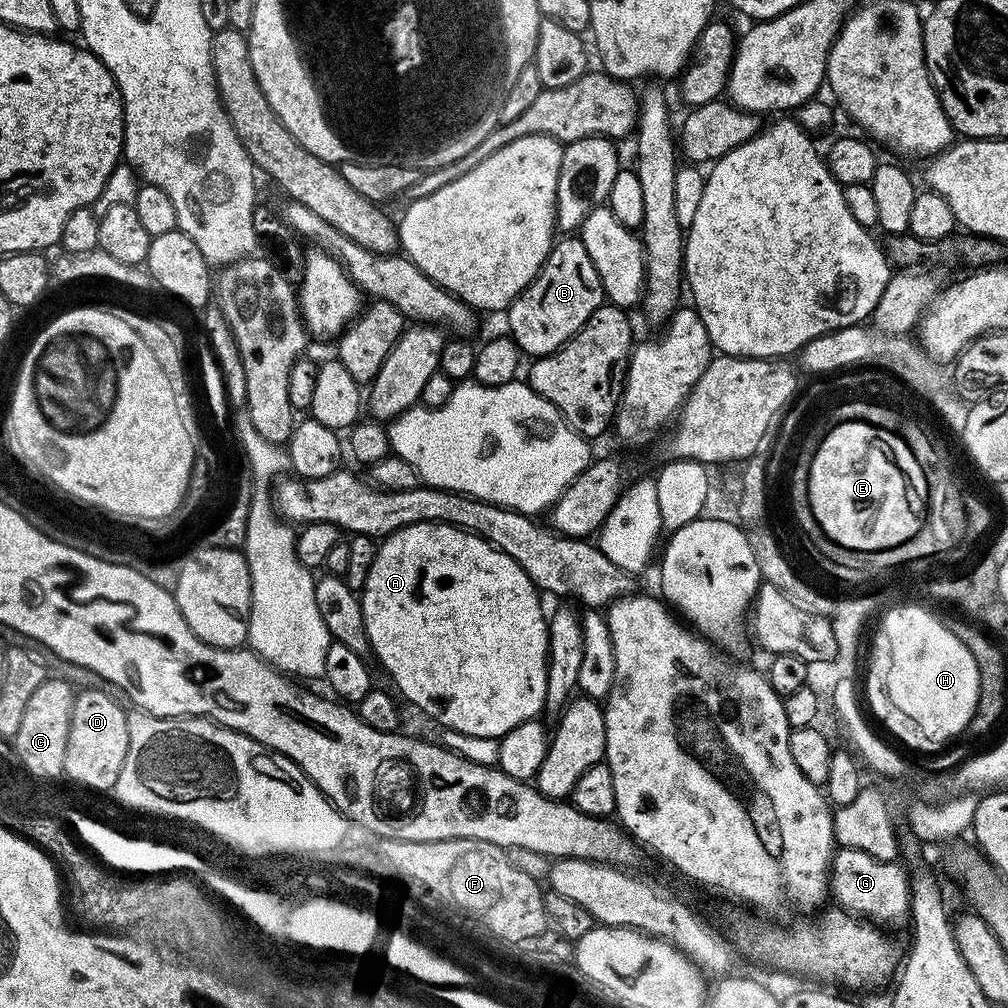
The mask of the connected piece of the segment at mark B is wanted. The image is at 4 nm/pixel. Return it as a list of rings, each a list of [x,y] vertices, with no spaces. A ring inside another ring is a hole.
[[[568,234],[560,239],[553,243],[546,262],[526,290],[522,290],[506,309],[507,335],[528,358],[545,356],[561,348],[586,326],[590,314],[606,300],[598,270],[594,270],[594,262],[590,262],[590,254],[586,254],[586,246],[582,246],[579,235]]]

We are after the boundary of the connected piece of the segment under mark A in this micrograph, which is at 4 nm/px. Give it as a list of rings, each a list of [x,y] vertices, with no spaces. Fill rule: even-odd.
[[[415,524],[402,530],[392,532],[379,541],[374,558],[374,566],[370,566],[370,574],[366,574],[366,582],[360,596],[362,614],[366,622],[368,647],[371,655],[380,659],[382,667],[388,671],[390,679],[396,683],[395,691],[405,696],[420,712],[425,712],[432,720],[437,720],[441,729],[449,728],[458,734],[474,735],[477,738],[488,738],[499,741],[514,726],[527,720],[535,720],[545,711],[546,682],[548,668],[548,621],[546,608],[540,605],[541,593],[535,584],[502,550],[498,550],[488,540],[475,536],[464,528],[455,528],[449,524]]]

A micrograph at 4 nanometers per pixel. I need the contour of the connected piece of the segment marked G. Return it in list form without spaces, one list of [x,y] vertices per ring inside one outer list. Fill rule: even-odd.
[[[837,847],[832,854],[832,866],[828,870],[828,886],[830,896],[843,911],[857,917],[867,918],[871,923],[877,926],[885,926],[884,924],[896,924],[900,919],[907,917],[910,912],[912,902],[912,885],[910,883],[909,869],[904,869],[903,863],[896,860],[879,860],[878,858],[870,858],[870,854],[866,854],[862,850],[854,850],[853,848]]]

